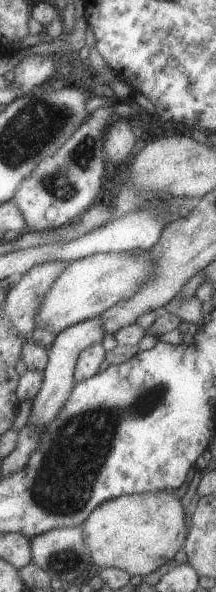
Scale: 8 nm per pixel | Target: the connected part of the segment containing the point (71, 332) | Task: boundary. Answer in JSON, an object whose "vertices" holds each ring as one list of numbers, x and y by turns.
{"vertices":[[98,315,69,326,66,330,56,335,54,344,52,344,49,351,47,367,44,372,42,372,43,383,40,392,38,392,33,400,31,415,29,416,29,422,37,427,40,436,43,432,46,432,47,426,62,410,74,385,77,383,75,381,75,366,77,365,79,354,94,343,102,343,104,334,106,333,106,329,103,325,103,318,101,315]]}

